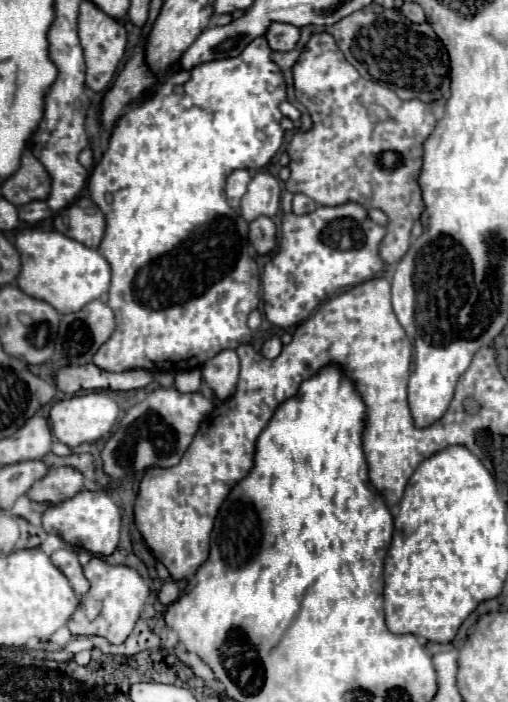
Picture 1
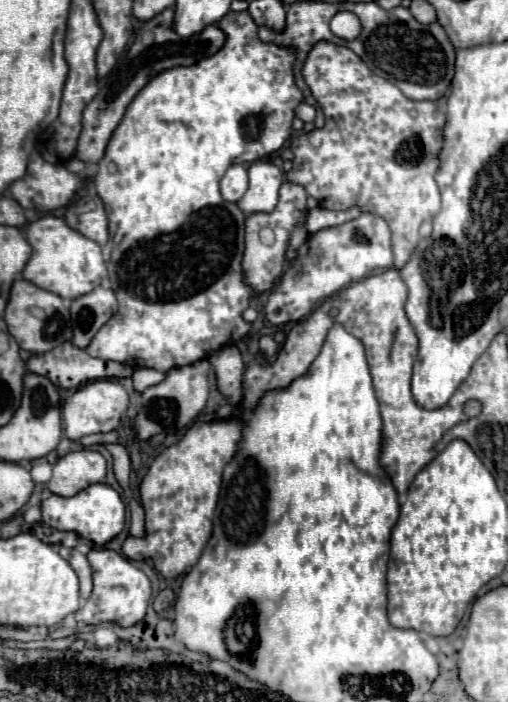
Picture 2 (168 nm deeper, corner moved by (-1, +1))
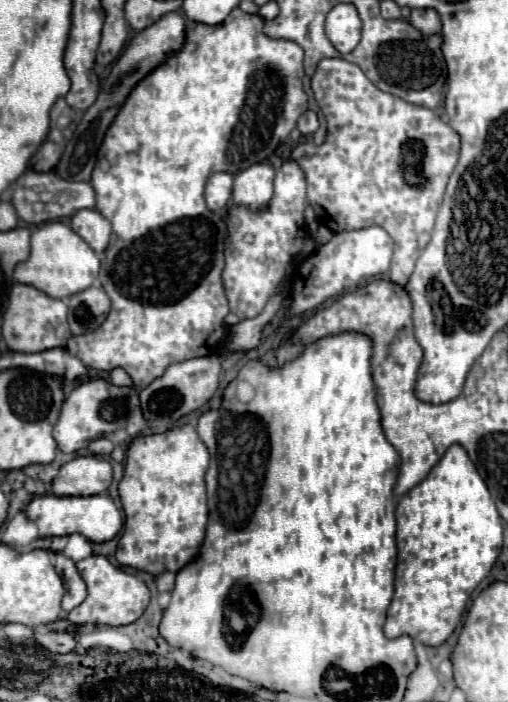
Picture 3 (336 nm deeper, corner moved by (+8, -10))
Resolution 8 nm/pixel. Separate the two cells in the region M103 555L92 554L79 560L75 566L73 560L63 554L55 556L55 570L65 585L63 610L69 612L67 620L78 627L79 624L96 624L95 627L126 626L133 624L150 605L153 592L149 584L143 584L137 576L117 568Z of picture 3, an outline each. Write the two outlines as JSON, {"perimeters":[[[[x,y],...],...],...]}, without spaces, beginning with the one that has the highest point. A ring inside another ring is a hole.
{"perimeters":[[[[63,554],[55,556],[55,570],[65,585],[65,598],[63,598],[63,610],[71,612],[87,598],[87,585],[77,571],[73,560],[65,558]]],[[[92,554],[77,562],[77,571],[87,585],[87,598],[77,608],[73,608],[67,620],[78,627],[79,624],[96,624],[95,627],[126,626],[133,624],[150,605],[153,592],[149,592],[149,584],[143,584],[137,576],[117,568],[103,555]]]]}

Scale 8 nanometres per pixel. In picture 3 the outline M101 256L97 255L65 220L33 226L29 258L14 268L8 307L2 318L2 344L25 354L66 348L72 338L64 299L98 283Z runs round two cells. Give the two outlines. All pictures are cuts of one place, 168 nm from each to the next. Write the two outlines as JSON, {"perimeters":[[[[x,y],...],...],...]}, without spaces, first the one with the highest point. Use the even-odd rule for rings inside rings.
{"perimeters":[[[[65,220],[33,226],[30,233],[29,258],[17,263],[13,282],[26,284],[53,299],[66,299],[98,283],[101,256],[97,255]]],[[[13,282],[8,307],[2,318],[2,344],[12,352],[25,354],[66,348],[72,338],[67,322],[68,306],[64,299],[53,299],[26,284]]]]}

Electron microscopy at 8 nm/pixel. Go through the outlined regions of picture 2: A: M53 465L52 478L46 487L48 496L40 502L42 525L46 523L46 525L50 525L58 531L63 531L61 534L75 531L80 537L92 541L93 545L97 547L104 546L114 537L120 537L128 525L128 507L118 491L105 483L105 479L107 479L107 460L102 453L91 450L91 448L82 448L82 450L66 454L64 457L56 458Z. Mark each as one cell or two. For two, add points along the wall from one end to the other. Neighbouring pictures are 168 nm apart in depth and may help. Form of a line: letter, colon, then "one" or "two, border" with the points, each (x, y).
A: two, border (104, 482), (93, 482), (72, 496), (48, 493)

